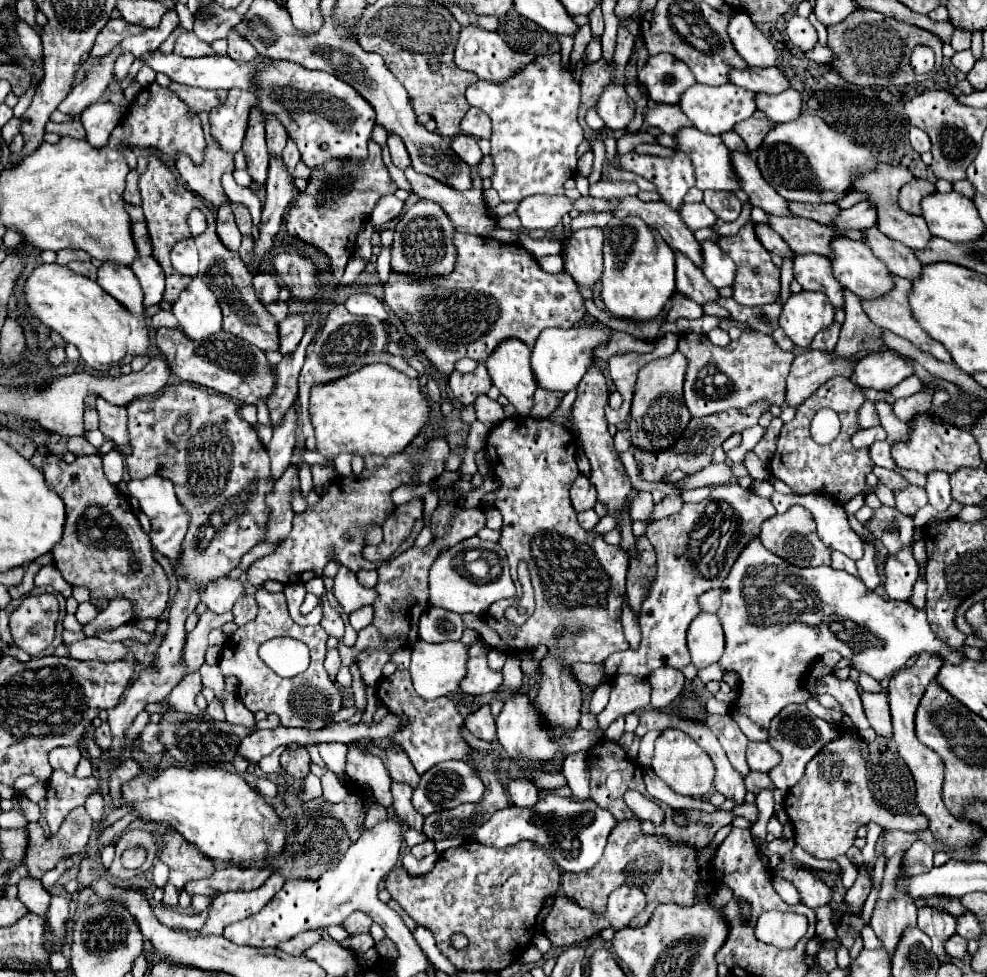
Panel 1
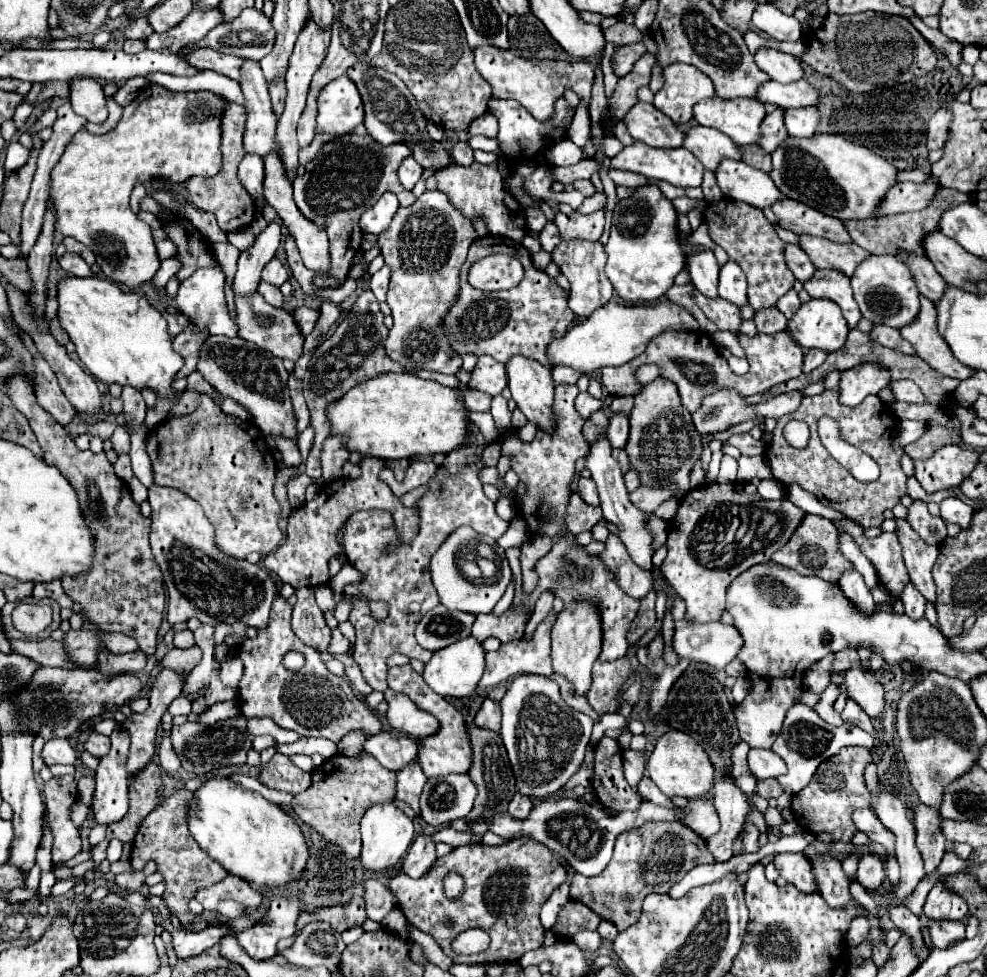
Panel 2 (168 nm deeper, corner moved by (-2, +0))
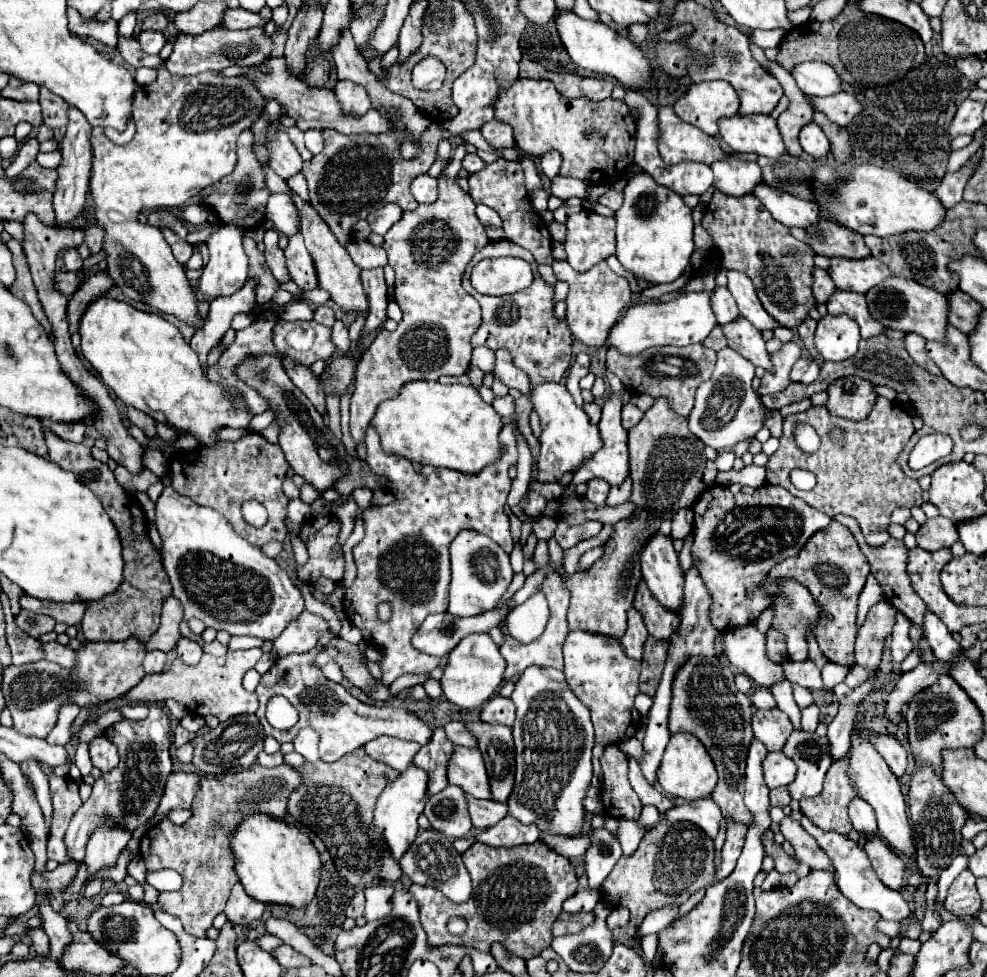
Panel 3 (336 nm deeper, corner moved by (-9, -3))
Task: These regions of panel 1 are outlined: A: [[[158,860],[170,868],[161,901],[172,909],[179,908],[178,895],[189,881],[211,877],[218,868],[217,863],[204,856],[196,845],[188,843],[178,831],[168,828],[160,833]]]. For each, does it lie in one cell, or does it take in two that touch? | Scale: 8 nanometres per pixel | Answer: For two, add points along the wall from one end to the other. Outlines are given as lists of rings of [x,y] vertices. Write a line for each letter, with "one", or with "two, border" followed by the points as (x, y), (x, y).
A: one

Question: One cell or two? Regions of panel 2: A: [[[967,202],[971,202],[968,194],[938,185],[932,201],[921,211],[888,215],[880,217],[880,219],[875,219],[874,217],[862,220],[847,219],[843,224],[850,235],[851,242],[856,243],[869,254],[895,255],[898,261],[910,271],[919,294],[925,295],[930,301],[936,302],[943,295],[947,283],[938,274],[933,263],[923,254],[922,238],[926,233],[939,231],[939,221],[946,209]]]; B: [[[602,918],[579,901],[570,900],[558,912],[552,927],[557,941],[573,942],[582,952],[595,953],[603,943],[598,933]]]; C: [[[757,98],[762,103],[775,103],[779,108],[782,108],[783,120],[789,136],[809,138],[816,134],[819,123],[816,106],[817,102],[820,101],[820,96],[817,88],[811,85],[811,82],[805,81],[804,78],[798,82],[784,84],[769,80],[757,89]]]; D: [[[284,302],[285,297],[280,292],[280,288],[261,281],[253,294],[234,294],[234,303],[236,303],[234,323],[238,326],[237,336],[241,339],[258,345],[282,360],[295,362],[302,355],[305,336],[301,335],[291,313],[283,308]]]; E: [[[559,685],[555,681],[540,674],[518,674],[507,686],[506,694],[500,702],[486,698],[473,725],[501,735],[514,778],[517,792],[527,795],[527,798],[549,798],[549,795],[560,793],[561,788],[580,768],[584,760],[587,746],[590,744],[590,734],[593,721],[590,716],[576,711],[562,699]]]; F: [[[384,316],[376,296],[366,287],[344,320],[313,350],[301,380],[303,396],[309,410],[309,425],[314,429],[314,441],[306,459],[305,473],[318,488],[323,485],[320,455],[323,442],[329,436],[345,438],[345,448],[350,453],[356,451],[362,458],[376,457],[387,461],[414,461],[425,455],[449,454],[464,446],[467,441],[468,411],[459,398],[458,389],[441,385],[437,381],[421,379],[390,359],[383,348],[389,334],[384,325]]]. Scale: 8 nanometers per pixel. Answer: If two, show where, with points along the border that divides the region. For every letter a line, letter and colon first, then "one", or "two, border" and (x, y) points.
A: two, border (895, 254), (899, 249), (923, 254)
B: two, border (596, 930), (580, 930), (571, 941)
C: two, border (815, 106), (789, 107), (783, 110)
D: two, border (257, 290), (271, 305), (282, 308)
E: two, border (500, 702), (502, 715), (499, 732)
F: two, border (407, 372), (376, 374), (330, 402), (324, 410), (330, 435)

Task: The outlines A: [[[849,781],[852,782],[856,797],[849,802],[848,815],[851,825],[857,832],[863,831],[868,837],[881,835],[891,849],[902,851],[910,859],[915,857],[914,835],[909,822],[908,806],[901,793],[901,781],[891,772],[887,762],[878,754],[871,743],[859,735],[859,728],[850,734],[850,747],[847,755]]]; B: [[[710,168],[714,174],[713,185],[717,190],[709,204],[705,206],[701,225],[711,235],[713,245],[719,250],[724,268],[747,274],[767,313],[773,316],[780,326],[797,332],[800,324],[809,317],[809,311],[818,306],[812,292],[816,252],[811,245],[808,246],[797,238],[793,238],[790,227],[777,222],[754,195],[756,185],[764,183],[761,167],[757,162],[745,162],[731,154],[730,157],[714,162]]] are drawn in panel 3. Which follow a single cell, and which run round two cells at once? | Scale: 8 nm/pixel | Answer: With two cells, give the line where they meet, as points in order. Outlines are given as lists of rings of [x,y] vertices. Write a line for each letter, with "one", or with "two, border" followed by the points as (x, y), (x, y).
A: two, border (856, 797), (860, 797), (872, 809), (877, 833)
B: two, border (717, 190), (737, 196), (748, 193), (753, 195)

